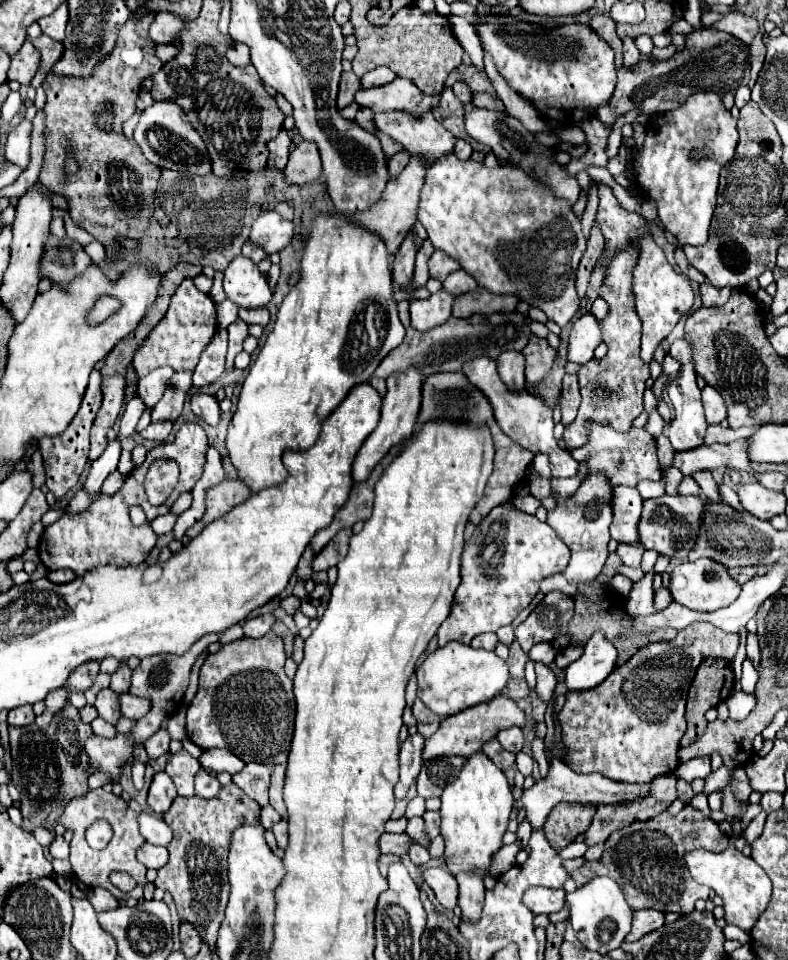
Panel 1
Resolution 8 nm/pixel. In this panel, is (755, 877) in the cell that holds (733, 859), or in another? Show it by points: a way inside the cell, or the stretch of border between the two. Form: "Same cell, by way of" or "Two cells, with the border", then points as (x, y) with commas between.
Same cell, by way of (743, 868)

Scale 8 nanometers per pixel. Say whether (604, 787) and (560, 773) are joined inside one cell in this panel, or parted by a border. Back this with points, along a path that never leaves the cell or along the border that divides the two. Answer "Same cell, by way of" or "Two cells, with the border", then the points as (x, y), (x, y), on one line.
Same cell, by way of (582, 781)

